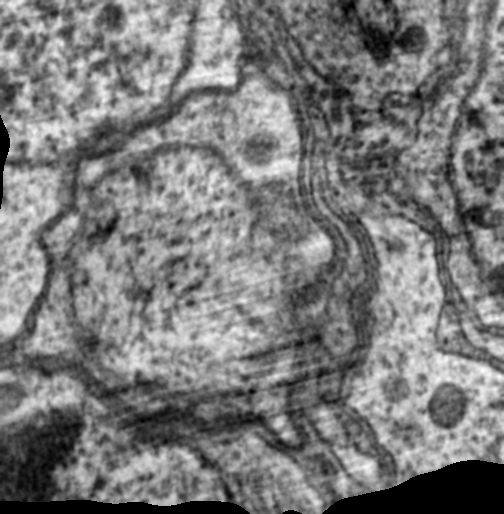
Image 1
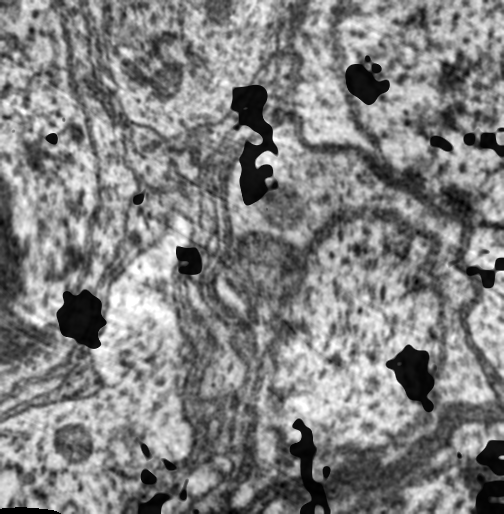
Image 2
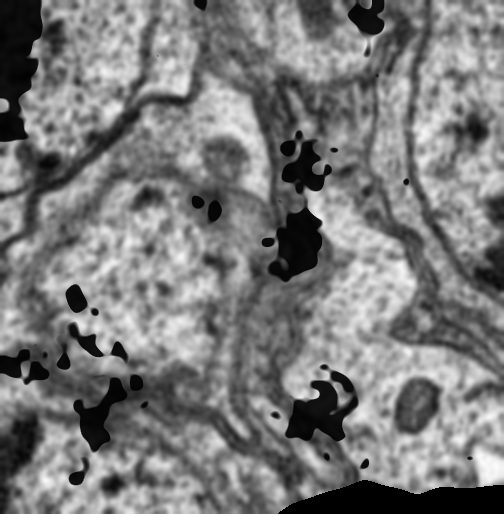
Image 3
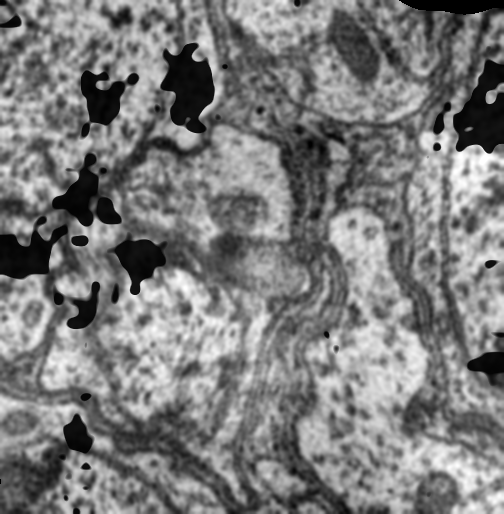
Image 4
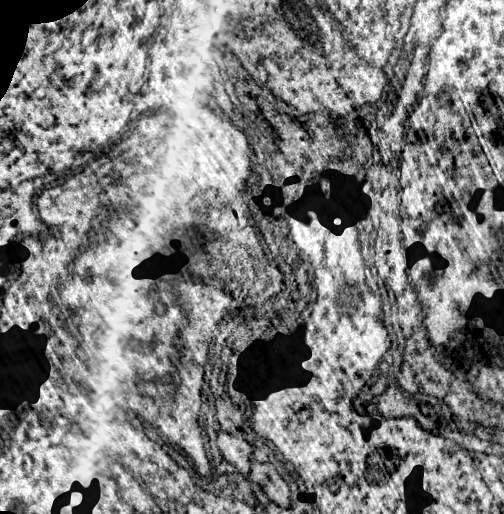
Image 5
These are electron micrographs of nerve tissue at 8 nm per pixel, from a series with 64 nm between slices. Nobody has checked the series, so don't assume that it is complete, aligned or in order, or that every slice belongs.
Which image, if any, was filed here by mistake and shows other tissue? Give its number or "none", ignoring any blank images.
none

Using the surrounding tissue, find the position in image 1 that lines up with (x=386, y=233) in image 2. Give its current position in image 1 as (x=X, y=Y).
(x=164, y=167)

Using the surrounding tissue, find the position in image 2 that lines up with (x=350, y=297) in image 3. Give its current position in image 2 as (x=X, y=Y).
(x=155, y=338)

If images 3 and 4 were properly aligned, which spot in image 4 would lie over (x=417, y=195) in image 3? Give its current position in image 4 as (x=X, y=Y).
(x=441, y=248)

